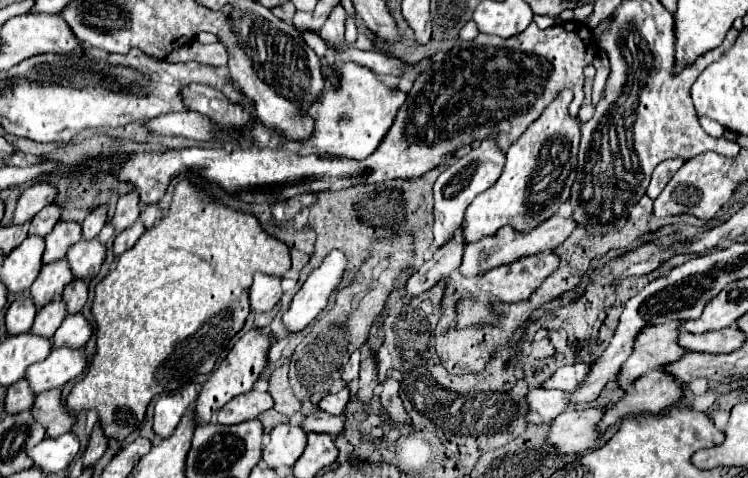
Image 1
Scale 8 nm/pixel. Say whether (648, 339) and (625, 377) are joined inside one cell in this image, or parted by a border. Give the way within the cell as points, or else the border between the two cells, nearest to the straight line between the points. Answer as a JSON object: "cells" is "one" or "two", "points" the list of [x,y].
{"cells":"one","points":[[636,357]]}

